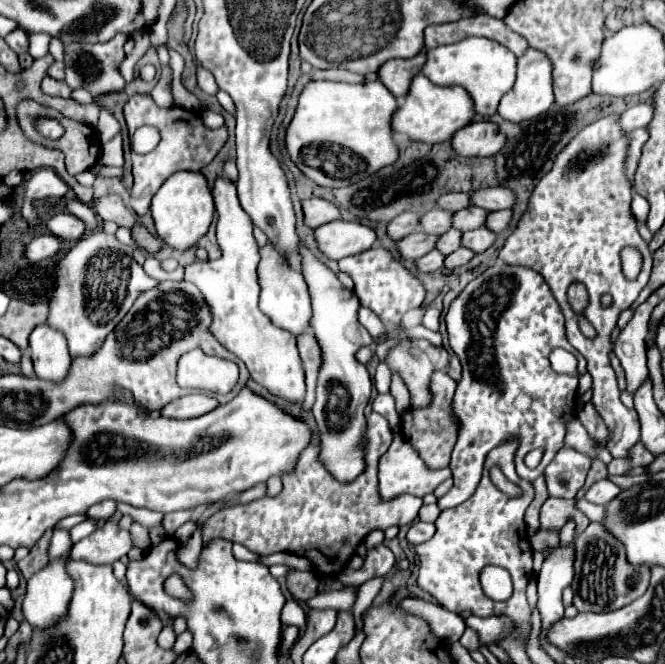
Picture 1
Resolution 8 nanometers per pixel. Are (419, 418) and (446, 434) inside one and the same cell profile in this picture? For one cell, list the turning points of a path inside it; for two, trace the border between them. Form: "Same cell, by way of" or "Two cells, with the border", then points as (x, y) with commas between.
Same cell, by way of (432, 427)

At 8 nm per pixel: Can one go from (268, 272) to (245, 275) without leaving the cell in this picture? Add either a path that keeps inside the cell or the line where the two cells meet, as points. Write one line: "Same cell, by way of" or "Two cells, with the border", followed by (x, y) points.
Two cells, with the border (259, 249), (261, 257), (257, 268), (261, 287), (259, 308), (268, 315), (272, 323), (276, 324), (276, 327), (285, 329), (293, 336), (297, 336)

